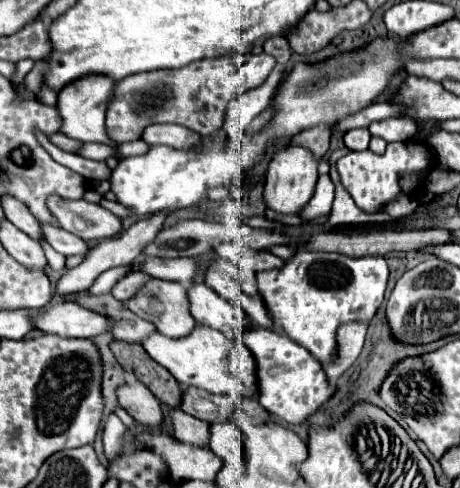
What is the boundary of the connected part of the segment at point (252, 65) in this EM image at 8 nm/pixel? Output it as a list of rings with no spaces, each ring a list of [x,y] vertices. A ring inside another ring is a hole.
[[[268,53],[260,55],[228,55],[216,59],[200,59],[180,69],[160,69],[128,75],[114,85],[108,109],[106,131],[110,139],[124,143],[142,137],[144,129],[154,123],[176,123],[194,129],[198,135],[212,135],[220,129],[230,101],[254,89],[268,77],[276,61]]]

